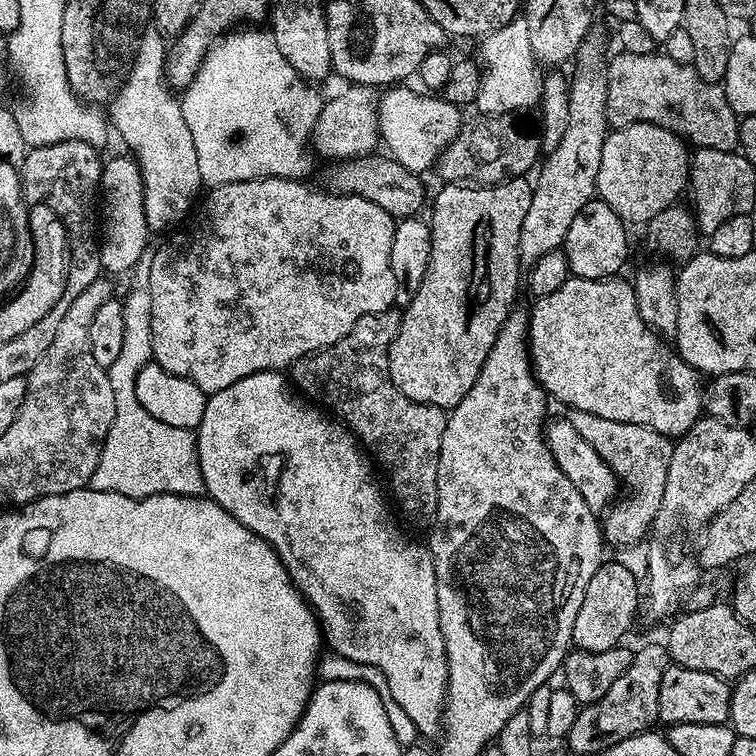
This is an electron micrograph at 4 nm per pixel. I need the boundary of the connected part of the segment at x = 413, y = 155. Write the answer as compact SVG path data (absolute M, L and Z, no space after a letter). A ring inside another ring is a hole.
M392 86L385 96L379 97L376 117L380 127L380 138L387 155L406 166L406 170L417 174L431 169L439 160L441 152L458 134L462 123L461 109L446 102L439 95L415 92L408 86ZM428 95L428 96L423 96Z

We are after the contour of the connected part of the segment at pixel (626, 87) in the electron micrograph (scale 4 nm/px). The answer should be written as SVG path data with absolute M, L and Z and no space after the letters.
M617 51L615 55L608 62L608 111L606 113L608 123L613 129L625 128L631 124L657 124L696 148L737 151L738 117L730 102L726 102L726 94L720 84L706 82L691 64L674 62L674 58L656 52L630 54Z

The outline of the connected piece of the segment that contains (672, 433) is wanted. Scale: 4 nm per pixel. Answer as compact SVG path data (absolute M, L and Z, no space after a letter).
M572 276L560 287L554 290L554 294L546 294L535 301L536 305L528 312L528 355L532 358L532 370L536 374L536 380L544 388L545 393L553 401L564 404L565 409L577 408L586 410L586 414L598 414L598 418L610 418L614 422L630 422L638 426L646 426L650 430L660 432L669 438L679 438L701 419L704 412L704 394L706 391L705 381L701 373L691 368L686 361L680 357L680 353L668 348L665 341L656 331L642 318L636 309L636 290L631 283L628 284L621 278L609 278L606 280L587 280L581 276Z

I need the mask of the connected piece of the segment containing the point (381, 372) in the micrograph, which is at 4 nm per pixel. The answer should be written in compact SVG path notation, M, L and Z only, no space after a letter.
M393 306L378 314L366 314L358 318L350 334L346 334L346 338L334 342L334 346L324 348L321 352L311 352L309 356L295 360L290 366L290 380L309 401L323 406L329 413L339 417L344 427L363 445L367 455L375 461L378 468L380 463L381 470L388 475L394 504L396 499L395 507L400 507L412 520L431 521L436 515L438 454L442 450L442 434L446 430L448 412L438 406L419 404L406 398L406 394L402 394L402 390L394 386L394 382L387 374L386 364L382 358L387 357L390 346L398 334L401 315L401 309Z

